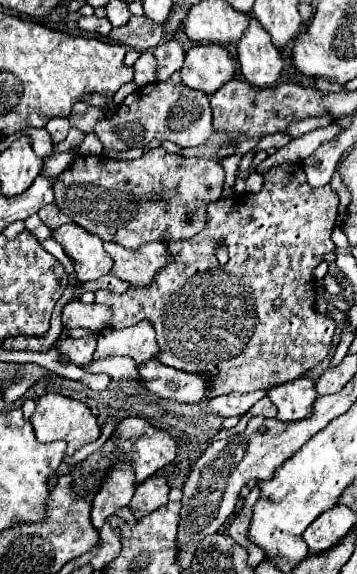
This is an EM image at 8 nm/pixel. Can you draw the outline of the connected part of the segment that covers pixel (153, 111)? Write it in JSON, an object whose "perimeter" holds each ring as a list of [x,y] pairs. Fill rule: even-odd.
{"perimeter":[[[172,73],[166,81],[146,85],[128,95],[112,117],[100,119],[92,133],[98,135],[106,149],[128,151],[134,147],[148,147],[150,143],[172,141],[178,147],[202,145],[212,135],[212,109],[208,95],[196,89],[184,87],[180,73]]]}

